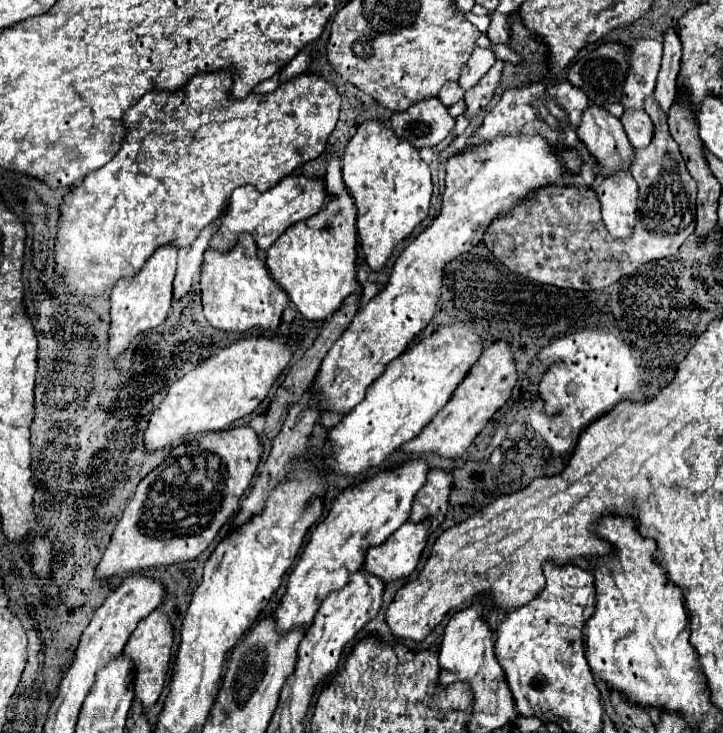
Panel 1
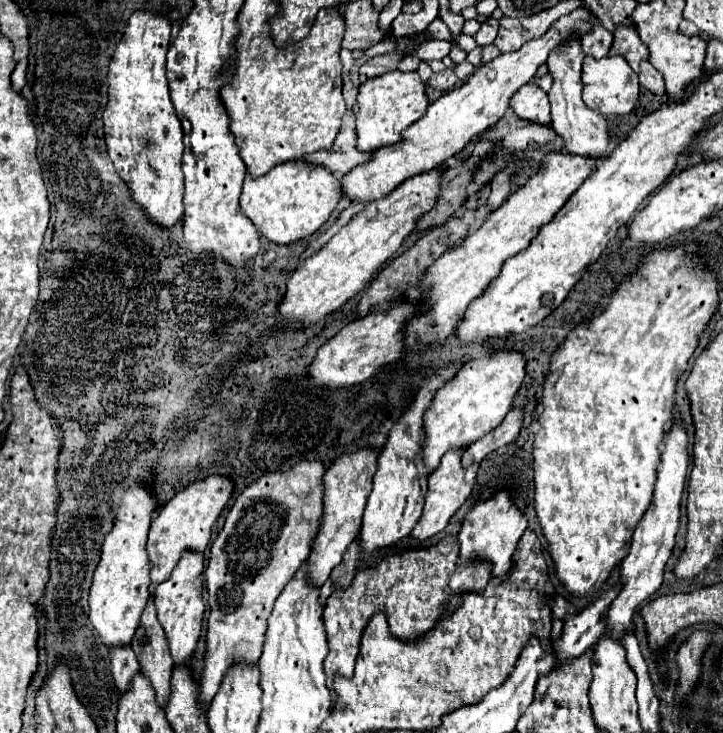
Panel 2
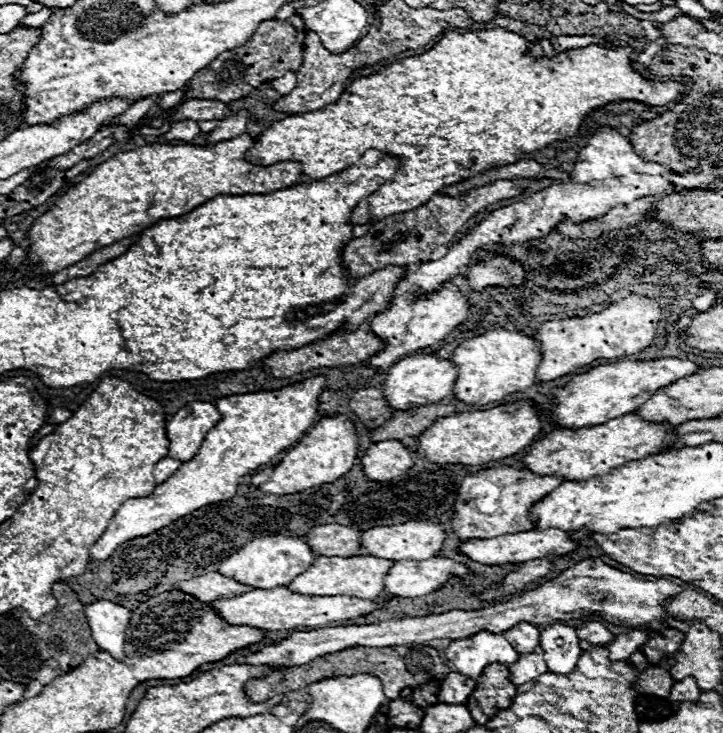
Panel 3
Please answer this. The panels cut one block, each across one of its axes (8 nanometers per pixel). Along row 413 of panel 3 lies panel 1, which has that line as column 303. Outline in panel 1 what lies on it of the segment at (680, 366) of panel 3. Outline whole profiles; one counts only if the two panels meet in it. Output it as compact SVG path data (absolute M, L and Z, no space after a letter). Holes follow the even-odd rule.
M412 460L392 472L382 472L364 484L348 488L334 500L328 516L312 530L310 540L288 578L286 594L274 610L276 630L282 636L296 628L308 630L324 598L334 590L342 590L342 586L350 582L350 574L360 570L366 550L382 544L408 520L414 494L424 486L426 474L426 462Z

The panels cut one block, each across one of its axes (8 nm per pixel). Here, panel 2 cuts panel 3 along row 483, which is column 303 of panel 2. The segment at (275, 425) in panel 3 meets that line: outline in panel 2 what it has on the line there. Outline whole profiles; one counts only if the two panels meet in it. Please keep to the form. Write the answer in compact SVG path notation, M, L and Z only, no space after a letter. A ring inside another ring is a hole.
M294 160L272 168L266 176L246 176L240 208L270 242L292 244L314 234L330 218L340 198L338 178L332 172L326 172L326 168L310 168L310 164L302 164L302 160Z

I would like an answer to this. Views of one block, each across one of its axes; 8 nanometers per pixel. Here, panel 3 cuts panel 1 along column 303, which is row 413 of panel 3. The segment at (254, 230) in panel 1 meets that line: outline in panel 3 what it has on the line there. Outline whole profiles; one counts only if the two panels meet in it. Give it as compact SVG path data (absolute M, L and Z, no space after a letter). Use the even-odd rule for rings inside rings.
M190 402L180 408L166 424L170 458L188 462L204 442L204 436L222 420L212 402Z

